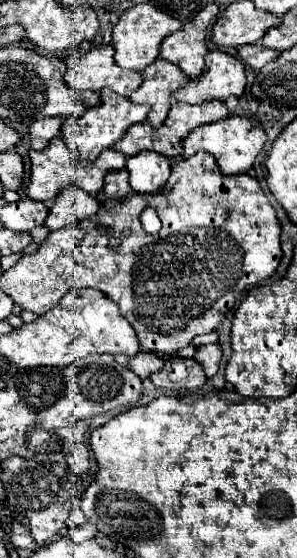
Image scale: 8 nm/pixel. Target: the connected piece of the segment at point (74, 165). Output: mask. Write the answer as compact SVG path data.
M59 137L51 139L43 151L31 151L29 157L31 157L31 181L29 181L25 195L33 201L43 201L43 203L55 199L57 193L65 185L77 185L85 189L87 193L95 195L97 191L101 191L103 177L109 171L117 171L125 167L125 157L115 149L105 149L95 161L87 161L87 159L81 159L81 155L77 155L75 151L71 151L65 143L61 143Z

